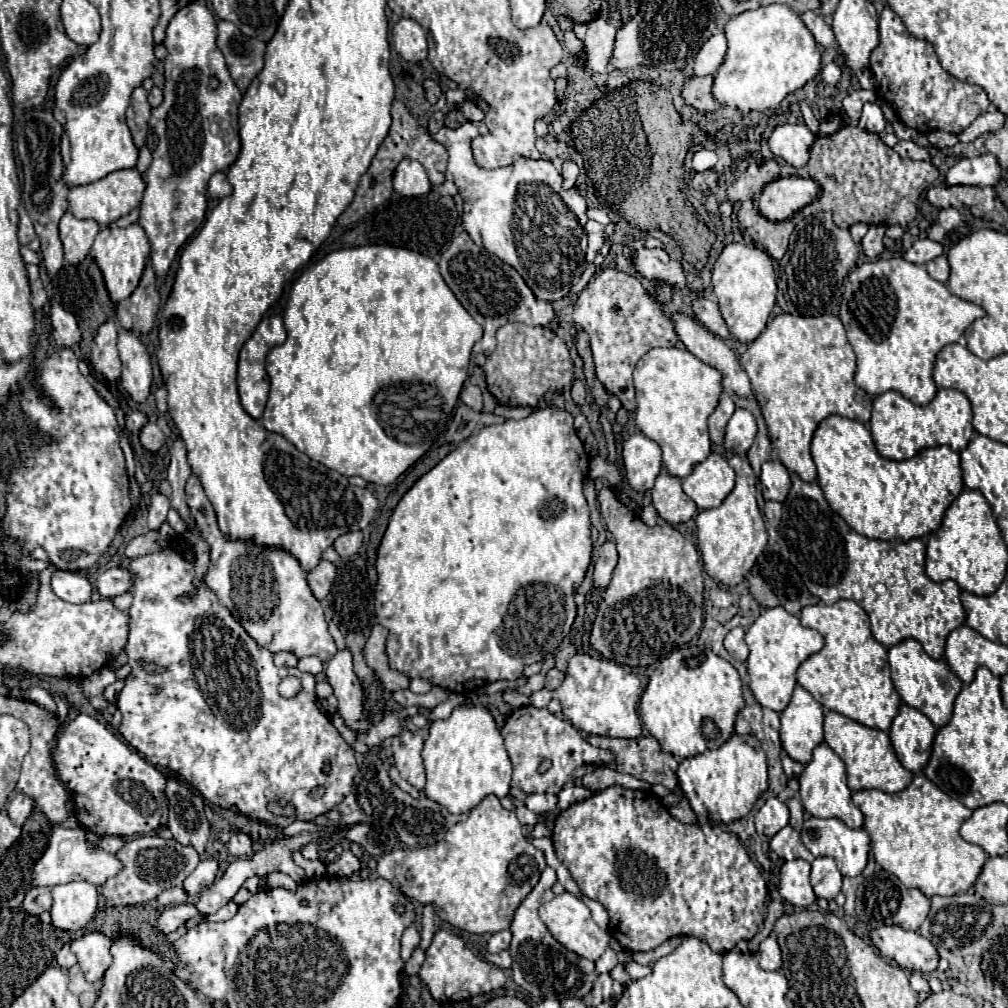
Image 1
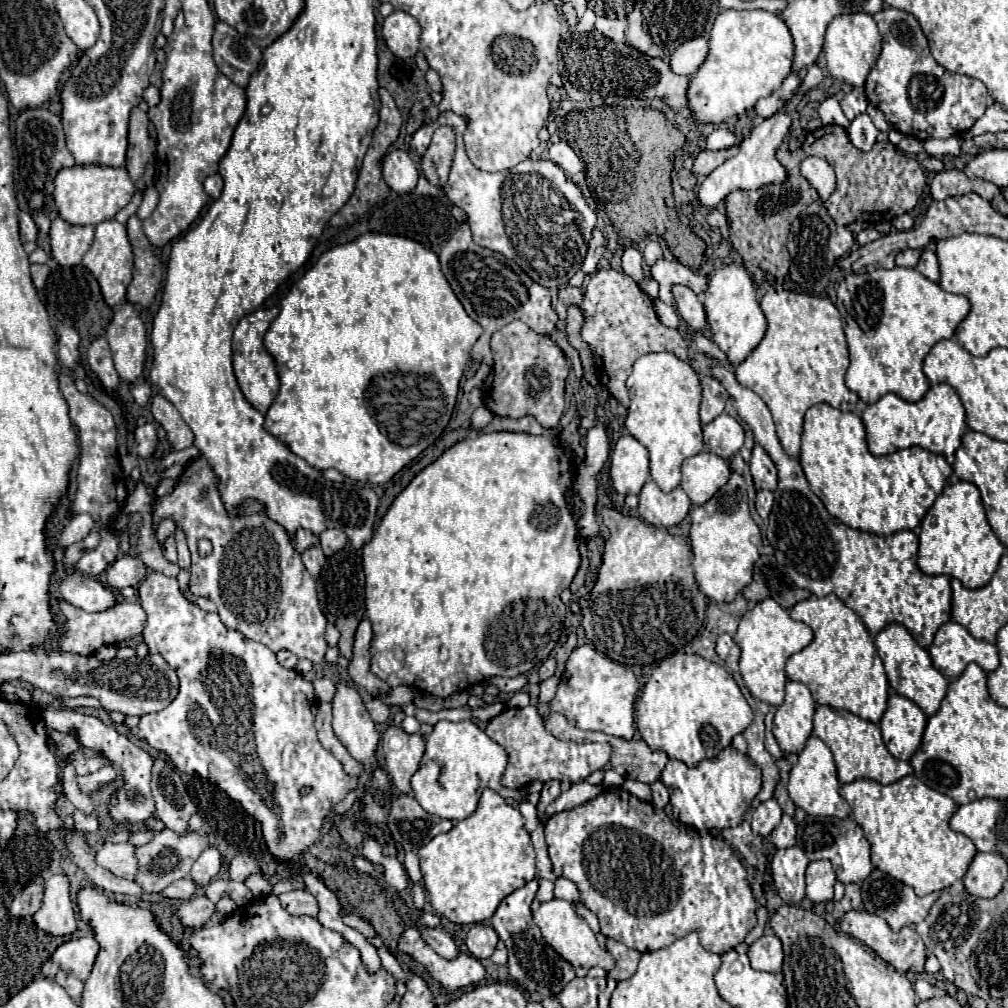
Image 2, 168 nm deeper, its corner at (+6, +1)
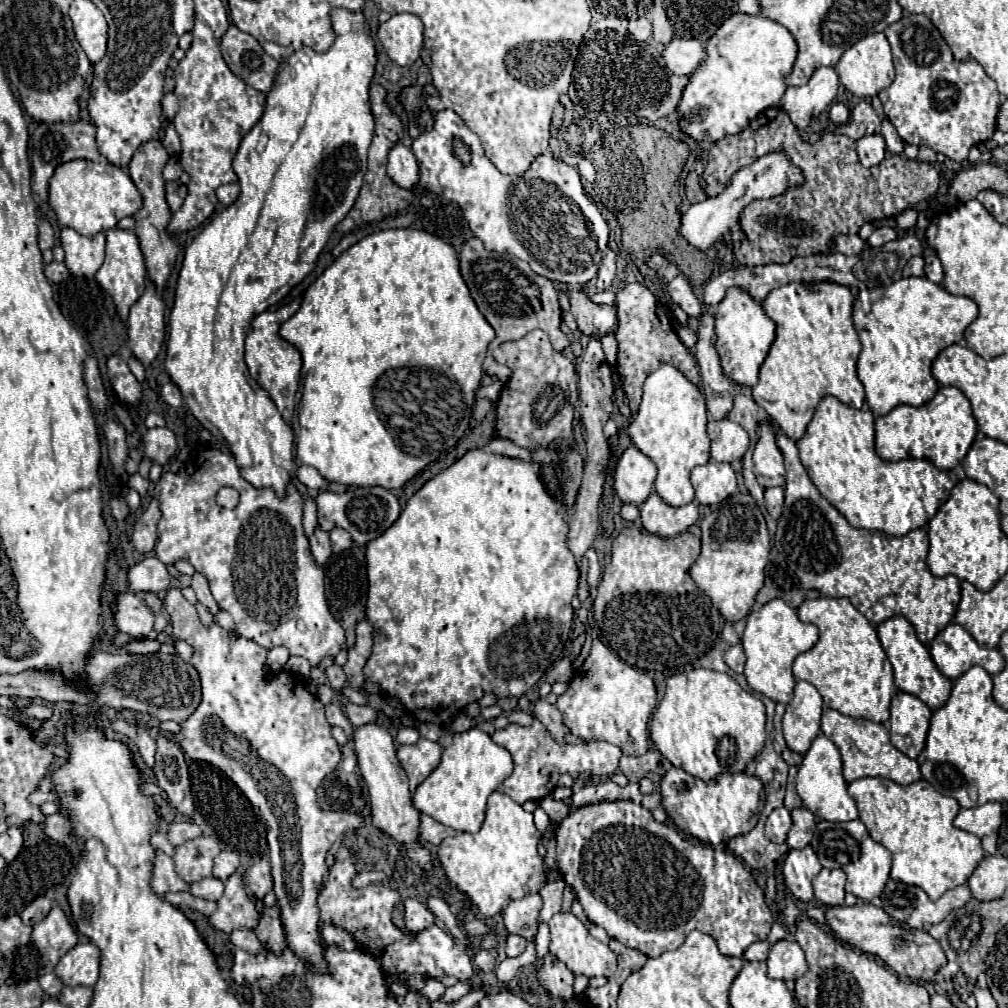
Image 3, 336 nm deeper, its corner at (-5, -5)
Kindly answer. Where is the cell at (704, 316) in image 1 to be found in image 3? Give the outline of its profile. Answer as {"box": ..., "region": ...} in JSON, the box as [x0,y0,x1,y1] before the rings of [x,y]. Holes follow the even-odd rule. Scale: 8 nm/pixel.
{"box":[669,275,703,319],"region":[[[679,275],[675,277],[671,283],[669,283],[669,293],[671,293],[671,299],[689,315],[689,317],[695,317],[699,319],[703,315],[703,309],[701,309],[701,301],[695,297],[693,289],[691,289],[691,283]]]}

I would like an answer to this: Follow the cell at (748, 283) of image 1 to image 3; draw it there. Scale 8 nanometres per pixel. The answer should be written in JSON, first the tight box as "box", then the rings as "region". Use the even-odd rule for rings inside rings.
{"box":[715,287,775,387],"region":[[[731,287],[717,307],[715,331],[717,331],[717,353],[721,357],[723,373],[739,385],[753,387],[759,375],[759,367],[763,365],[769,347],[775,341],[773,319],[765,313],[763,305],[755,301],[747,291],[743,291],[741,287]]]}

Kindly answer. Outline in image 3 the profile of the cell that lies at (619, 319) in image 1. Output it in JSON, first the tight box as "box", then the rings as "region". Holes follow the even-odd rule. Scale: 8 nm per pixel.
{"box":[615,283,701,415],"region":[[[629,283],[623,289],[615,291],[615,295],[617,295],[615,309],[617,309],[617,319],[619,319],[617,331],[615,331],[615,339],[617,339],[617,345],[619,345],[617,365],[615,367],[617,367],[619,379],[623,383],[623,391],[625,391],[627,399],[629,399],[631,413],[635,415],[637,409],[639,409],[639,403],[641,403],[643,383],[661,363],[675,365],[693,383],[699,383],[701,375],[699,375],[699,367],[697,367],[695,357],[683,345],[683,341],[677,337],[673,319],[657,303],[653,293],[645,285]]]}

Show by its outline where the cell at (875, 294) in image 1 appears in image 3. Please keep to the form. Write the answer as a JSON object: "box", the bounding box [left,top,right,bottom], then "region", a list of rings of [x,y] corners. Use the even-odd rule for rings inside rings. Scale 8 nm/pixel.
{"box":[853,277,977,417],"region":[[[903,277],[889,287],[865,289],[857,295],[853,303],[853,323],[861,339],[861,355],[857,359],[857,375],[865,387],[869,409],[875,417],[887,415],[895,405],[925,405],[931,401],[939,389],[931,375],[931,365],[935,357],[949,345],[963,339],[963,331],[975,321],[977,305],[969,297],[955,297],[947,293],[941,285],[931,283],[927,277]]]}

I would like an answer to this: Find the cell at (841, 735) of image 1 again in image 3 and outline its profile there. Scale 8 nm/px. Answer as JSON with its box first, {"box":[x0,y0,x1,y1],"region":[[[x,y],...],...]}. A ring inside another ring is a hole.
{"box":[821,709,921,785],"region":[[[825,709],[821,719],[821,731],[839,747],[843,757],[843,775],[847,783],[863,777],[885,777],[899,785],[911,785],[921,779],[917,761],[909,759],[899,749],[895,749],[889,741],[889,731],[879,723],[847,717],[835,709]]]}

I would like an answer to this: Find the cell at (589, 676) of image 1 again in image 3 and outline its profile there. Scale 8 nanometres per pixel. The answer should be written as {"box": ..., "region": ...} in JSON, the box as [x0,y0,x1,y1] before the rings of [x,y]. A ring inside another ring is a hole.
{"box":[557,639,657,755],"region":[[[593,639],[593,647],[585,663],[577,669],[569,683],[569,689],[559,695],[557,709],[563,713],[565,725],[577,737],[585,741],[607,741],[627,755],[647,753],[649,749],[649,717],[657,705],[657,693],[653,679],[633,669],[619,659],[617,653],[607,649],[599,639]]]}

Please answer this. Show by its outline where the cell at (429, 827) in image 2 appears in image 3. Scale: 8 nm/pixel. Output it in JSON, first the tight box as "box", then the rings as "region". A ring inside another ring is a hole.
{"box":[419,815,455,845],"region":[[[421,815],[421,821],[419,821],[419,839],[429,843],[429,845],[439,845],[443,839],[447,837],[453,837],[455,831],[451,827],[445,827],[441,825],[439,821],[435,821],[433,817],[429,815]]]}

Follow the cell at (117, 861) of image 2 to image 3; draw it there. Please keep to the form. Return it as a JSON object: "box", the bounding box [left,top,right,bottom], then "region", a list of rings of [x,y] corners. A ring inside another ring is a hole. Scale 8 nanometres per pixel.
{"box":[149,851,189,893],"region":[[[155,851],[155,859],[153,859],[153,871],[151,871],[151,881],[149,881],[151,889],[155,893],[167,893],[167,891],[187,891],[189,885],[185,881],[181,881],[175,873],[175,881],[173,881],[173,861],[169,855],[165,855],[163,851]]]}

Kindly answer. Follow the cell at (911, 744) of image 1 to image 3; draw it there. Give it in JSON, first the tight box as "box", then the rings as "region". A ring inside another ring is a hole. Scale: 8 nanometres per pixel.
{"box":[891,691,933,759],"region":[[[897,691],[891,701],[891,743],[911,759],[915,759],[923,751],[923,745],[927,745],[931,713],[933,711],[923,701],[903,691]]]}

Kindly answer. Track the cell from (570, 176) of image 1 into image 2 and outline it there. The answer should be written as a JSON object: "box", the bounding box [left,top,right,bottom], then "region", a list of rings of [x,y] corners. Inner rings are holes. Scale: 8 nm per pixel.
{"box":[549,143,584,173],"region":[[[568,143],[552,144],[549,148],[549,158],[568,173],[578,173],[584,169],[583,162],[576,157]]]}

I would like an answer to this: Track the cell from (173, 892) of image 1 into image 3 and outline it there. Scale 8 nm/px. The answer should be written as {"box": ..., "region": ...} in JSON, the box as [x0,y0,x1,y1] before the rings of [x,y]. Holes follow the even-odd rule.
{"box":[189,877,223,901],"region":[[[207,877],[203,881],[191,883],[189,893],[193,897],[201,897],[201,899],[209,899],[209,901],[219,901],[219,897],[223,895],[223,883],[215,877]]]}

